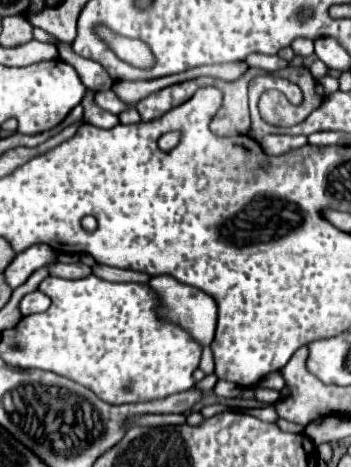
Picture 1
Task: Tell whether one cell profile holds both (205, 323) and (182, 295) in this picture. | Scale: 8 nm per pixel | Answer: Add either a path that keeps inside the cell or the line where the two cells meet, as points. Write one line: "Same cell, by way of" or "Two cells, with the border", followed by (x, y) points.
Same cell, by way of (194, 308)

